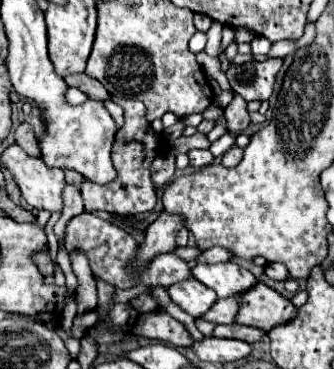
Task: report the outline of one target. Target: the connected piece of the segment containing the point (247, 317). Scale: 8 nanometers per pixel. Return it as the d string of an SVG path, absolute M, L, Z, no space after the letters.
M257 283L255 289L239 295L237 299L241 301L237 321L247 327L263 329L263 333L269 333L275 325L283 325L283 321L295 317L291 301L265 283Z

